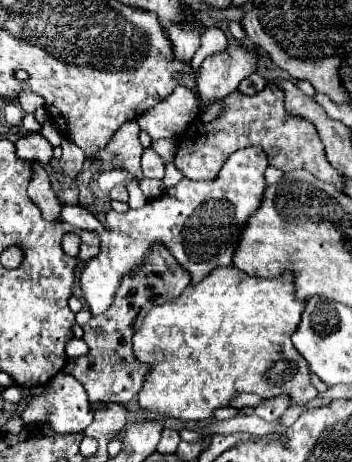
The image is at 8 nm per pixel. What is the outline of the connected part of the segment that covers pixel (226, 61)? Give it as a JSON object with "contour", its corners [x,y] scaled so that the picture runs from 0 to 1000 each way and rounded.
{"contour":[[[665,87],[648,95],[636,117],[591,121],[574,134],[557,160],[557,216],[568,225],[642,212],[676,190],[682,173],[722,156],[727,126],[705,108],[682,104],[682,95],[688,91]]]}

